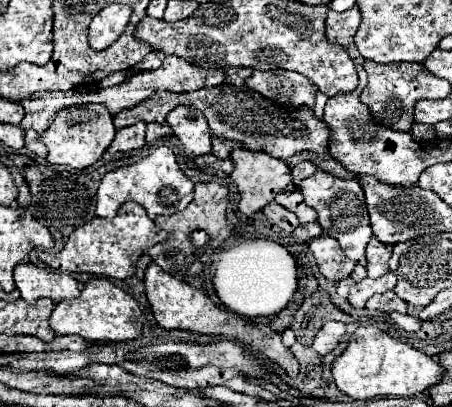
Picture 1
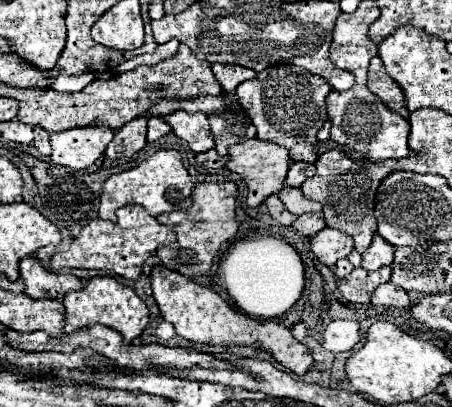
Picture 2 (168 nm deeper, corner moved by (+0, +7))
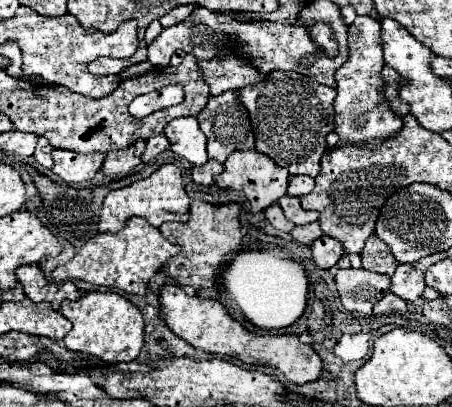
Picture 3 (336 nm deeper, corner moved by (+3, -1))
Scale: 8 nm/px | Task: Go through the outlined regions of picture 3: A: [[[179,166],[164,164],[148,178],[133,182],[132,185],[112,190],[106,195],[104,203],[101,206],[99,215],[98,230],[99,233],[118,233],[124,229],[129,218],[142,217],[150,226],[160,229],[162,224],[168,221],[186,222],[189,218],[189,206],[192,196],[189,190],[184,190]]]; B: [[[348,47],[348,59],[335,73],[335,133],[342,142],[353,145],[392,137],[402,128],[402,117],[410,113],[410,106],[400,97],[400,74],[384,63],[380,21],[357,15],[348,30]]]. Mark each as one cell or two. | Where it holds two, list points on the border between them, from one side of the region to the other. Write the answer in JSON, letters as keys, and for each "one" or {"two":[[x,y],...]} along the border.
{"A":"one","B":{"two":[[384,64],[380,72],[384,80],[384,99],[401,117]]}}

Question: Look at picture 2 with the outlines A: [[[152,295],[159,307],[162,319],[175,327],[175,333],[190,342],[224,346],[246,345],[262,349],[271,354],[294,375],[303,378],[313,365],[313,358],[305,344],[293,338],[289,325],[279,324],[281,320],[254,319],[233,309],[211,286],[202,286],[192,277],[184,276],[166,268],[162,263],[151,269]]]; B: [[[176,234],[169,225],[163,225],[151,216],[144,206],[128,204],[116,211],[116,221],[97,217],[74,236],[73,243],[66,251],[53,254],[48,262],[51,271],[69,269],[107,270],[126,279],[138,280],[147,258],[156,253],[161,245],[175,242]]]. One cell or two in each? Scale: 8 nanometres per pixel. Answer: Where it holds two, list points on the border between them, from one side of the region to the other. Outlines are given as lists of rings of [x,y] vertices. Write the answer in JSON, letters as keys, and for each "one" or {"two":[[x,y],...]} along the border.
{"A":"one","B":"one"}

